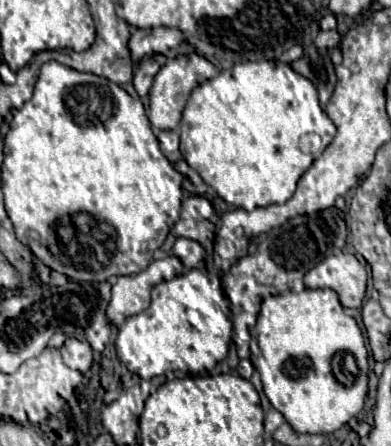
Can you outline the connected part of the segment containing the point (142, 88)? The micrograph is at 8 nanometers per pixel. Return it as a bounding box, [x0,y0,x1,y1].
[134,55,166,99]

